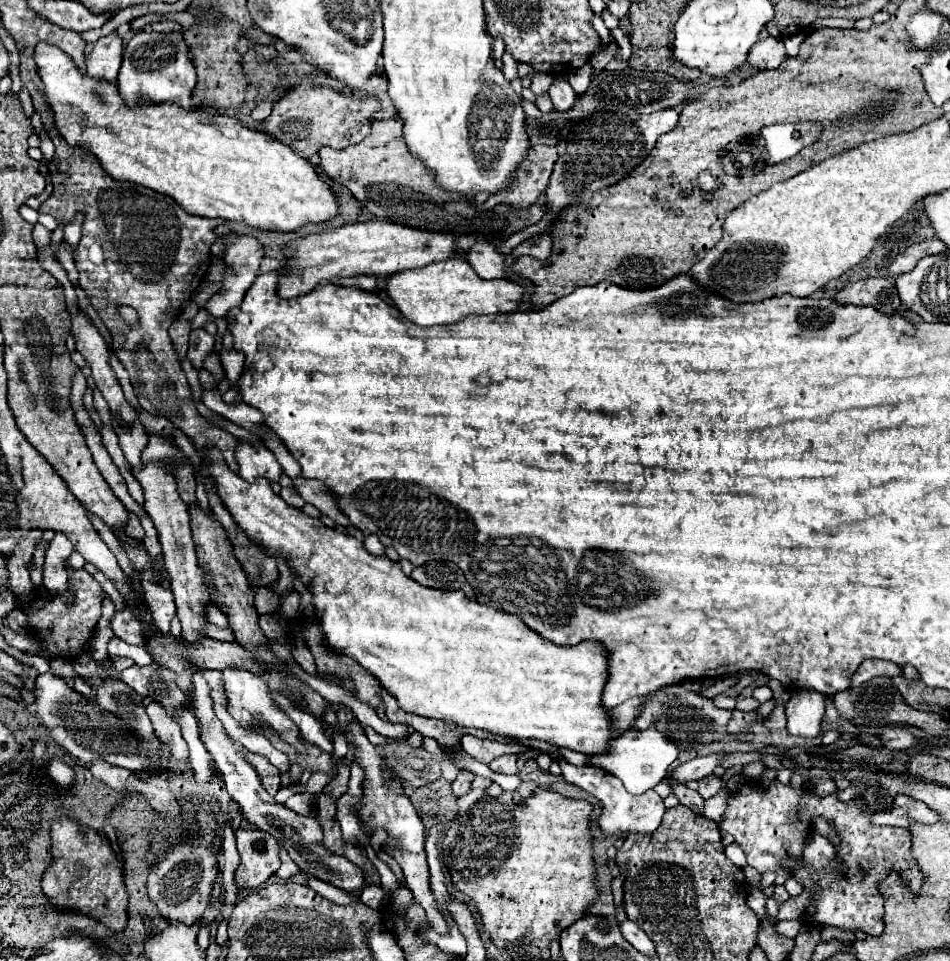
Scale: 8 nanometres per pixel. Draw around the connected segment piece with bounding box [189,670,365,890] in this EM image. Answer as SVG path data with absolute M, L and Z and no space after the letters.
M195 670L193 672L193 686L195 686L195 690L193 690L193 694L191 694L189 700L191 700L191 708L195 710L199 728L201 728L201 740L203 740L205 748L209 750L209 754L213 756L215 768L223 776L223 782L225 782L227 792L231 794L231 798L235 802L241 804L243 816L249 822L253 822L259 830L269 832L273 838L277 838L277 842L289 852L289 856L295 860L295 864L301 868L301 872L311 874L311 876L317 876L319 880L323 880L327 884L333 884L337 888L343 888L343 890L361 888L365 884L363 882L361 868L355 866L353 862L349 862L343 856L327 854L327 850L321 846L323 832L321 832L319 824L313 818L309 818L309 816L301 816L301 814L295 814L295 812L287 810L283 804L277 804L273 800L273 796L269 796L265 792L265 788L261 786L261 780L257 778L257 772L253 770L253 766L243 760L243 756L239 754L239 750L225 736L225 732L223 732L225 728L223 728L223 724L219 722L219 718L213 712L213 700L209 696L209 686L207 686L201 670Z

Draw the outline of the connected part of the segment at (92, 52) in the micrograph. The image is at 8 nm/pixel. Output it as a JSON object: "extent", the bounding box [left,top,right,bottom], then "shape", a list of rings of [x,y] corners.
{"extent":[85,32,123,84],"shape":[[[117,32],[99,38],[93,44],[85,46],[85,62],[87,74],[91,78],[101,78],[117,84],[117,72],[121,68],[123,42]]]}

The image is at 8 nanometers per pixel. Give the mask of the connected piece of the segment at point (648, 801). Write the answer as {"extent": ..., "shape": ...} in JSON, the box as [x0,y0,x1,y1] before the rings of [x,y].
{"extent":[560,762,665,836],"shape":[[[560,762],[561,773],[565,776],[567,782],[579,786],[581,790],[589,792],[591,796],[595,796],[601,802],[601,814],[597,818],[597,826],[605,832],[605,834],[641,834],[641,836],[649,836],[653,834],[663,818],[665,806],[663,806],[663,798],[655,792],[655,790],[647,790],[641,796],[633,796],[623,788],[623,782],[619,778],[615,778],[613,774],[607,774],[603,768],[597,766],[573,766],[569,762]]]}

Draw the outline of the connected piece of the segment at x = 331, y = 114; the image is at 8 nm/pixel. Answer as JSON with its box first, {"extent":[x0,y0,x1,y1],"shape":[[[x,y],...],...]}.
{"extent":[263,80,381,158],"shape":[[[313,80],[301,82],[291,92],[287,92],[273,108],[271,116],[263,122],[263,130],[271,132],[273,138],[287,144],[293,150],[299,150],[303,158],[317,154],[319,148],[347,148],[351,144],[361,142],[369,130],[373,114],[381,110],[379,100],[375,98],[357,98],[337,92],[327,84],[315,84]]]}

